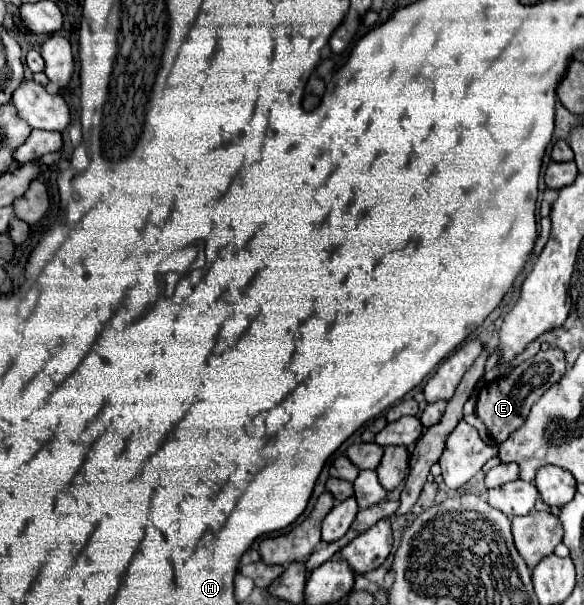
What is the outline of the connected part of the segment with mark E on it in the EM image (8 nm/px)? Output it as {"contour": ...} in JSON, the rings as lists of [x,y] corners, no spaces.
{"contour":[[[549,347],[547,351],[539,351],[535,357],[523,361],[515,367],[515,373],[511,373],[507,379],[495,379],[485,383],[485,387],[479,391],[475,413],[477,417],[487,425],[489,435],[497,445],[501,445],[513,431],[517,431],[523,421],[529,415],[531,405],[553,385],[557,383],[567,371],[565,365],[565,353],[559,347]]]}

